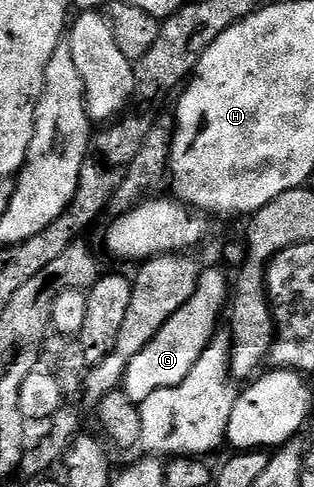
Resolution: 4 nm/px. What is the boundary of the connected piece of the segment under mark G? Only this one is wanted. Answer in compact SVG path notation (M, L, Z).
M217 269L202 270L197 289L189 299L162 326L153 339L126 367L122 390L134 403L144 403L153 393L165 388L179 387L193 371L201 353L210 346L217 333L217 321L229 299L229 279Z

